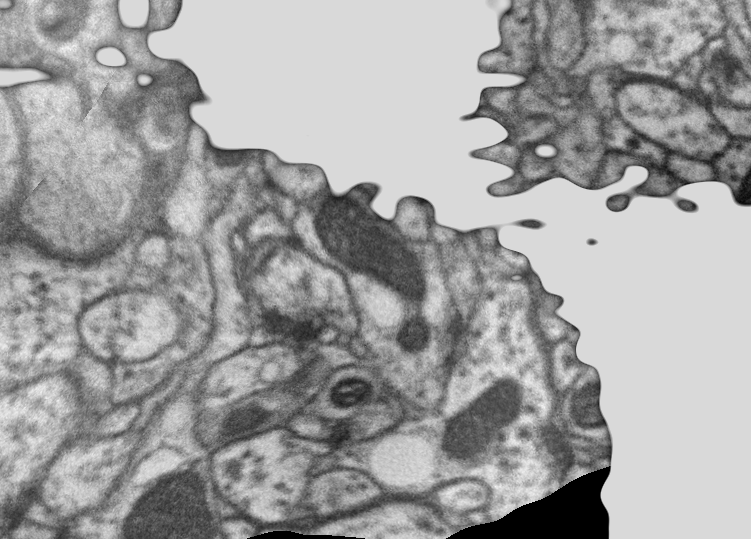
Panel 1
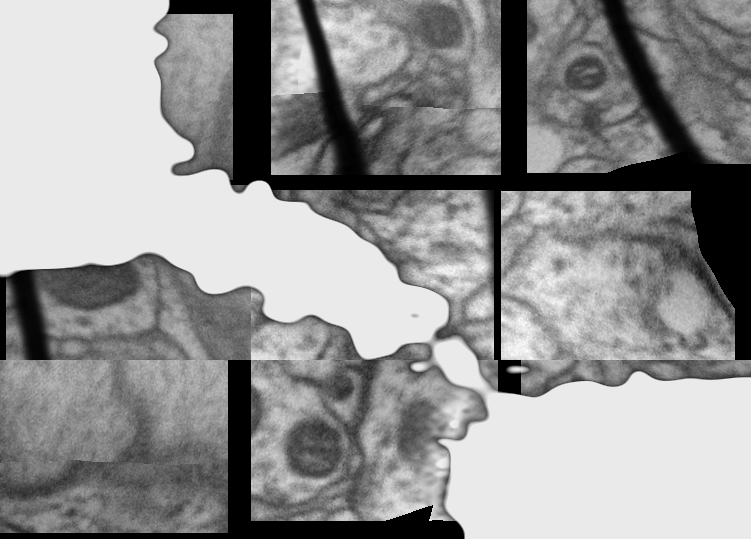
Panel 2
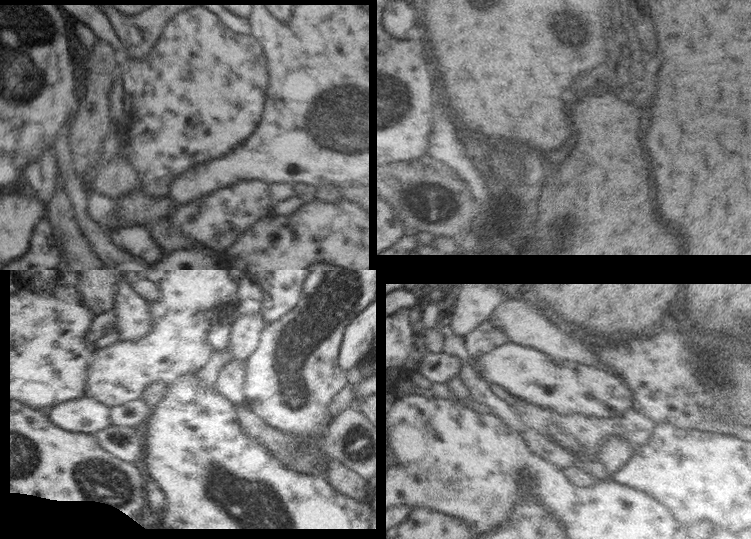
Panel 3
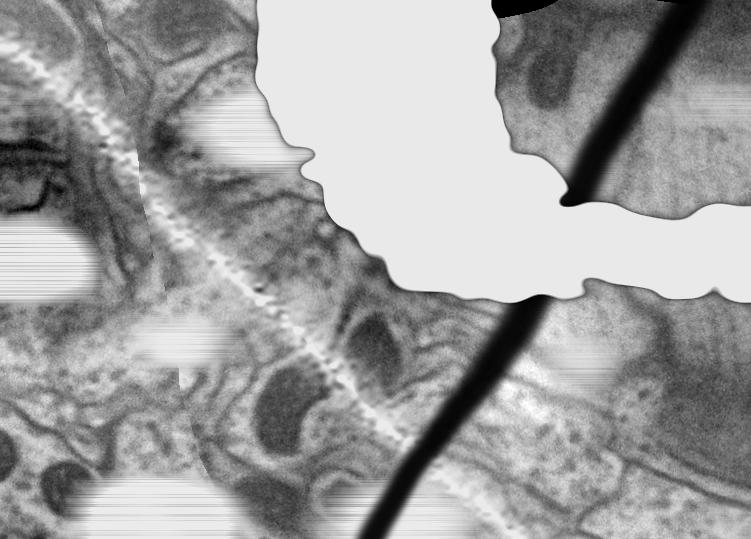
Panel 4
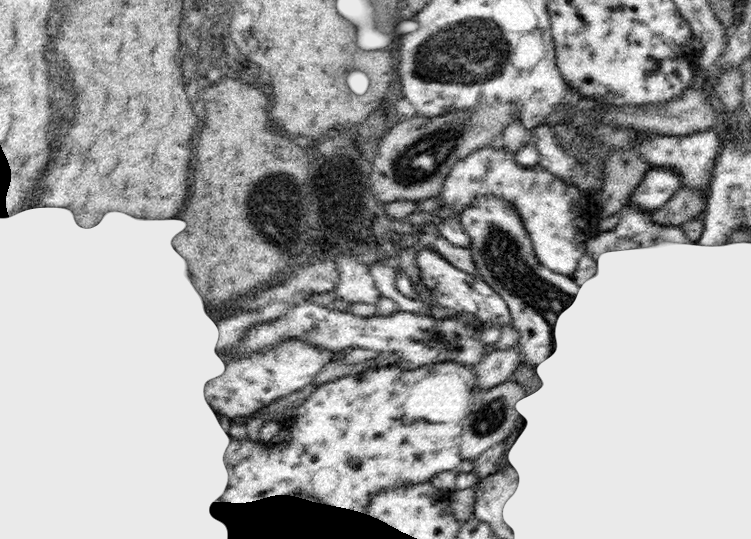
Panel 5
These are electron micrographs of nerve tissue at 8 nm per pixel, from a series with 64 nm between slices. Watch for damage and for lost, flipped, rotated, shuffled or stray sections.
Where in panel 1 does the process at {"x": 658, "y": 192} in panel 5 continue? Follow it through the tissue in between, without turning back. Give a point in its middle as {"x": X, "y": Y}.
{"x": 539, "y": 127}

